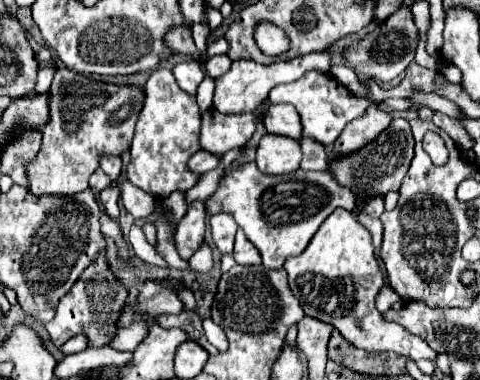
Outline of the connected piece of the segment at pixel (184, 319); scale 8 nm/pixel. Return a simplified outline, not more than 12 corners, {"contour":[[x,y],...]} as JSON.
{"contour":[[193,311],[157,315],[159,327],[179,327],[209,355],[219,351],[207,341],[201,319]]}

